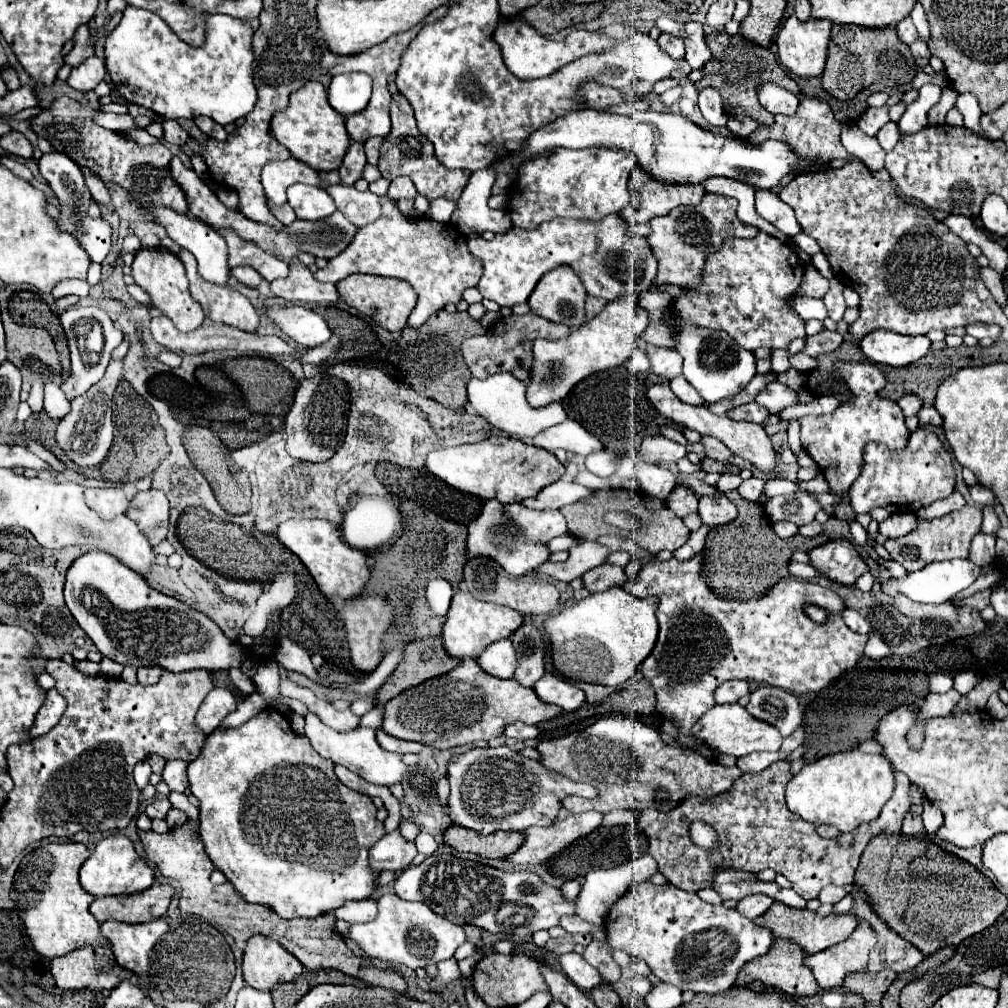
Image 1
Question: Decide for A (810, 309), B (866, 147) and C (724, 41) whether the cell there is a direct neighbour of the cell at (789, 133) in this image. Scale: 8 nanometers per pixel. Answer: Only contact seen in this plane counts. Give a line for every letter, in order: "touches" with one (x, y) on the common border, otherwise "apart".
A: apart
B: touches (841, 141)
C: touches (768, 125)

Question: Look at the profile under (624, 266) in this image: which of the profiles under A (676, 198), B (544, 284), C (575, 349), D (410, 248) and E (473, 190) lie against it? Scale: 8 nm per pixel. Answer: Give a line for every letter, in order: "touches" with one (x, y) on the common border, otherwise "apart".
A: touches (623, 219)
B: touches (555, 268)
C: touches (622, 295)
D: touches (477, 258)
E: touches (504, 230)

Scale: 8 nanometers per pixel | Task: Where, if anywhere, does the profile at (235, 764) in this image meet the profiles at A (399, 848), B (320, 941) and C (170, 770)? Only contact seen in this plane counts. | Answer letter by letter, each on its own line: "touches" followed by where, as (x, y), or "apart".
A: touches (368, 857)
B: touches (271, 909)
C: touches (186, 775)

